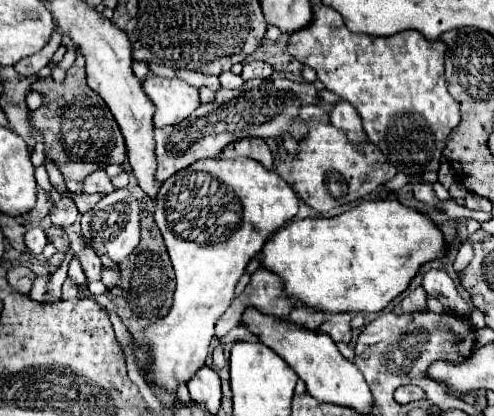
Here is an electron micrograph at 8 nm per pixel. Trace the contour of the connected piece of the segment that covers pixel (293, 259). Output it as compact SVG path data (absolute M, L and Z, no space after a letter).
M365 200L335 218L289 222L263 246L261 264L285 280L285 292L325 314L375 314L407 290L419 268L445 254L447 242L433 220L397 200Z

